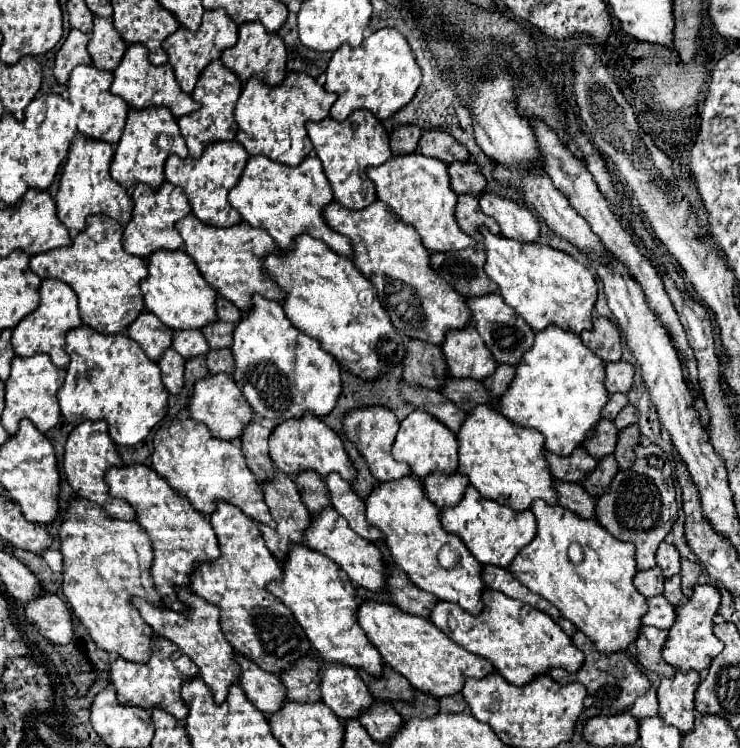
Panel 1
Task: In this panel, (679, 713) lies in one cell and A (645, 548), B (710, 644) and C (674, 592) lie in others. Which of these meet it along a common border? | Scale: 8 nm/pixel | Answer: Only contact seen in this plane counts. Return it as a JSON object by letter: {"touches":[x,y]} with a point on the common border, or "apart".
{"A":"apart","B":{"touches":[688,671]},"C":"apart"}

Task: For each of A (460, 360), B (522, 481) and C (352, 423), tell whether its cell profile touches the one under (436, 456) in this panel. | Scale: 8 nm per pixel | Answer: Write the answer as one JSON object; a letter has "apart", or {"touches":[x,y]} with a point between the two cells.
{"A":"apart","B":{"touches":[457,451]},"C":{"touches":[394,457]}}

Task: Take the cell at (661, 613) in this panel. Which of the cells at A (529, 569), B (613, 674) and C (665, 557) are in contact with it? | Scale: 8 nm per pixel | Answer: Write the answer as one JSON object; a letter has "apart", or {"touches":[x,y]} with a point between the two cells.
{"A":{"touches":[646,611]},"B":"apart","C":"apart"}

